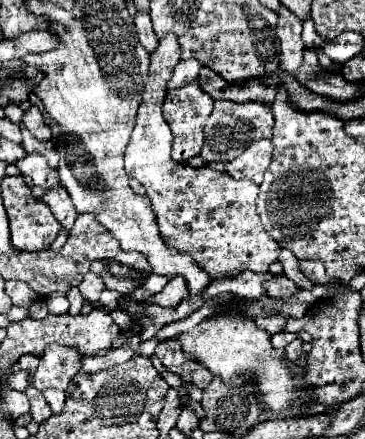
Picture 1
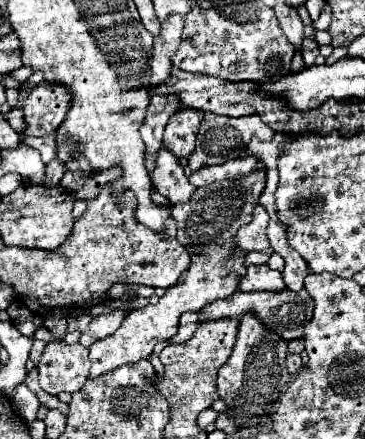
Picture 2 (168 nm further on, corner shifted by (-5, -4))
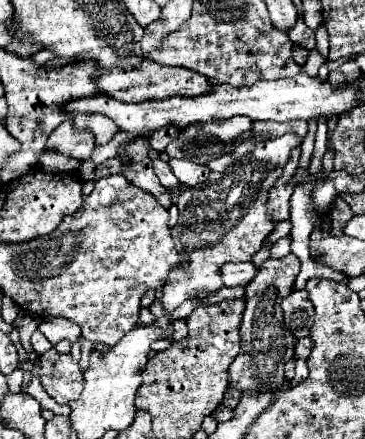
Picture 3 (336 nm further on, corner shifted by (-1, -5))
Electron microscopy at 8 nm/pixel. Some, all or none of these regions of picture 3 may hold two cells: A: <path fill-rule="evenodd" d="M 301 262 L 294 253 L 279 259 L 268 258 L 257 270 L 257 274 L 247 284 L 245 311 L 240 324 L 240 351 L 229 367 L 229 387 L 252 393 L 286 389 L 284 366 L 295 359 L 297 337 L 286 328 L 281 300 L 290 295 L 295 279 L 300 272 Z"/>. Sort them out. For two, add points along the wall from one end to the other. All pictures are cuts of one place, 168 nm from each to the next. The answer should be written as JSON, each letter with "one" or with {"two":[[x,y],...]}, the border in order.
{"A":"one"}

